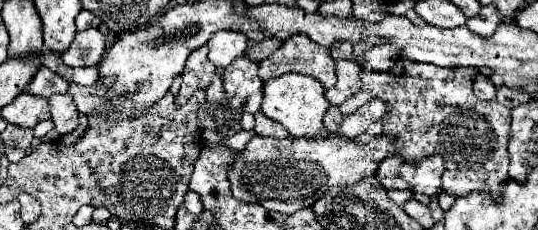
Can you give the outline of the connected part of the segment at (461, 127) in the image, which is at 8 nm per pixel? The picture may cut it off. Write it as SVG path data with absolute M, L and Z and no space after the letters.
M399 59L395 67L387 73L369 73L363 69L363 83L365 83L363 89L369 89L375 97L387 103L383 118L386 117L389 122L397 125L397 137L399 137L397 147L403 161L413 163L429 155L443 155L447 163L443 173L443 191L453 197L463 197L477 189L499 191L505 179L509 177L507 139L509 139L511 115L505 115L505 111L497 111L497 115L489 115L489 111L485 111L485 103L473 95L473 81L479 72L480 70L475 67L439 69L437 65L429 65L429 63L419 65L405 59Z

